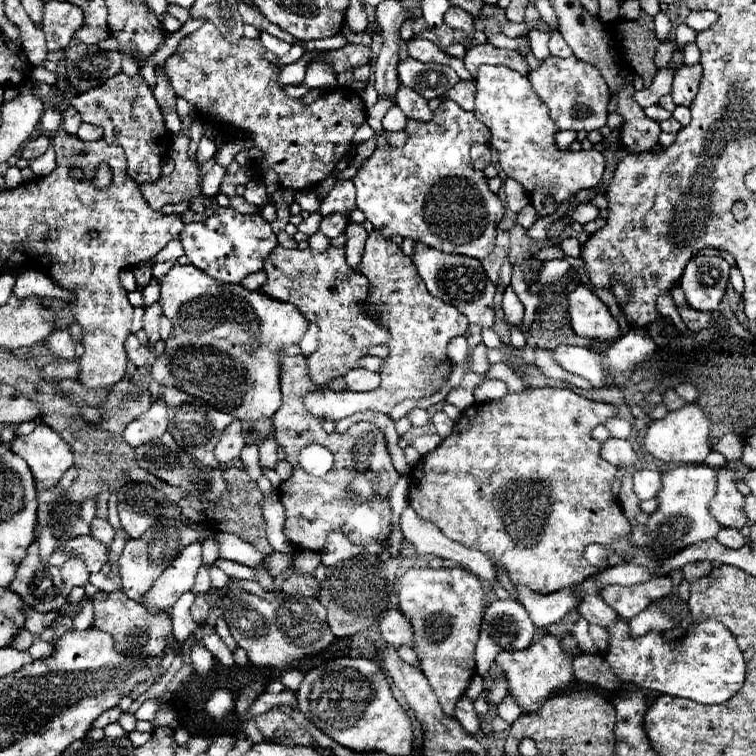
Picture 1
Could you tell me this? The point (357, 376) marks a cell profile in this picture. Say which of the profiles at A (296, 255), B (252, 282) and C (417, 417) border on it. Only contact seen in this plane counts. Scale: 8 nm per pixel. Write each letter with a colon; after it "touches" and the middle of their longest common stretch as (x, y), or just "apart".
A: touches (349, 370)
B: apart
C: apart

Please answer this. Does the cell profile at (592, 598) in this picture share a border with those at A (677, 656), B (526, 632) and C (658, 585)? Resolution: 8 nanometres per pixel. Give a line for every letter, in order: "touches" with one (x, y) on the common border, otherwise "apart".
A: touches (613, 622)
B: apart
C: touches (607, 603)

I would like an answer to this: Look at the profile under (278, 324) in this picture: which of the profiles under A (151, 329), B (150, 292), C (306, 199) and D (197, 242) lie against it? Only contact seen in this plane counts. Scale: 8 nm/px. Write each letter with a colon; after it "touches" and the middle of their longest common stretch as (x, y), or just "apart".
A: touches (161, 307)
B: touches (160, 289)
C: apart
D: touches (213, 276)

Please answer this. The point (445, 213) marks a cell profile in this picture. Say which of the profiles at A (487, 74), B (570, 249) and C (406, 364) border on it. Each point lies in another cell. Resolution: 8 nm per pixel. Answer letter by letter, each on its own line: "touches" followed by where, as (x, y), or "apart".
A: touches (483, 124)
B: apart
C: touches (381, 234)

